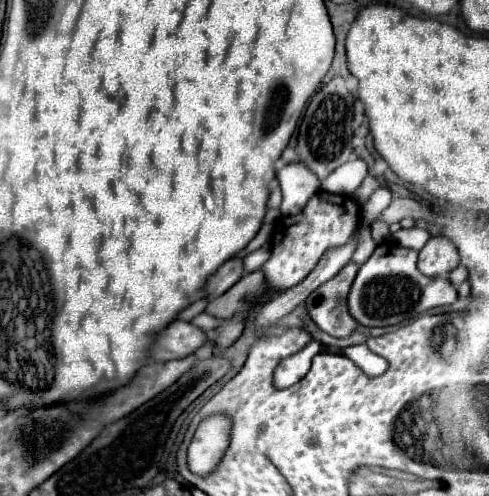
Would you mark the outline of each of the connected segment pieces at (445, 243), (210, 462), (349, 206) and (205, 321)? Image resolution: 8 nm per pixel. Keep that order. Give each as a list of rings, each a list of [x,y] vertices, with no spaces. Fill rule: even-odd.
[[[431,237],[419,251],[417,269],[427,277],[443,277],[459,265],[459,253],[455,245],[445,237]]]
[[[221,413],[205,417],[187,449],[187,465],[191,473],[199,477],[207,477],[217,469],[221,457],[225,457],[225,449],[229,449],[229,433],[233,429],[231,417]]]
[[[319,191],[309,199],[301,213],[285,217],[283,223],[291,225],[287,225],[283,239],[271,245],[271,257],[261,267],[261,271],[265,273],[265,283],[273,293],[281,293],[283,289],[289,289],[303,281],[309,271],[317,265],[319,257],[327,247],[337,247],[349,241],[351,233],[359,225],[359,203],[347,197],[337,197],[333,193]]]
[[[201,313],[201,315],[197,315],[197,317],[193,319],[193,325],[201,327],[205,333],[209,333],[211,329],[215,329],[215,327],[219,325],[219,321],[213,319],[213,317],[209,317],[209,315],[205,315],[205,313]]]

